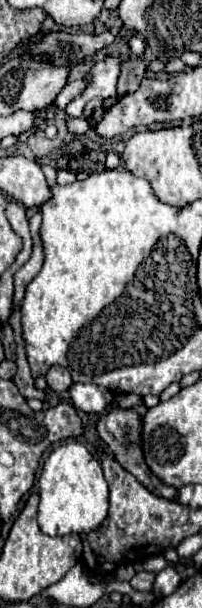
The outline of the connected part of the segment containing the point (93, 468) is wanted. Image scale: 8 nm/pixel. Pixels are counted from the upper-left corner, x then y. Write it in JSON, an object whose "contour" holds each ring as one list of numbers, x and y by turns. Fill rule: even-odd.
{"contour":[[79,441,61,443,59,447,55,447,51,451,42,466,41,477,38,479,38,491,39,495,41,495,41,503,39,503,39,527,41,527,41,531,45,535,59,537,59,535,69,535,69,533,79,533,79,535,81,533,91,533,107,517,109,487,107,487,107,481,103,477,101,463]]}

